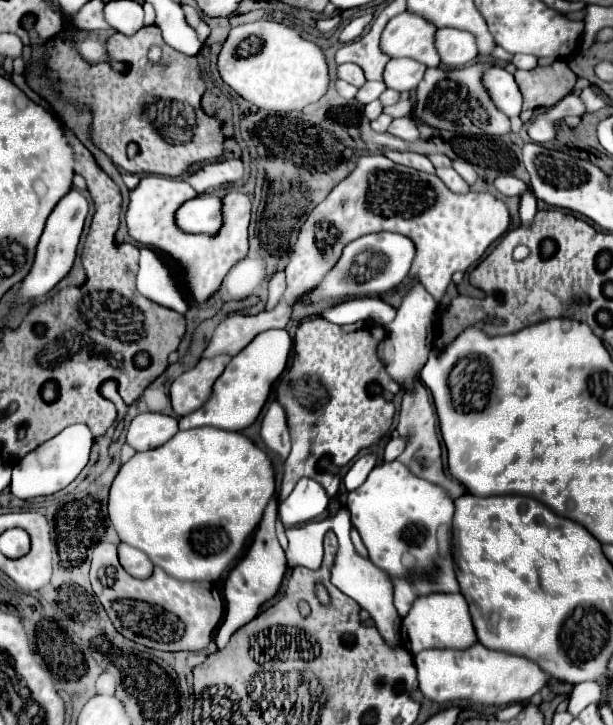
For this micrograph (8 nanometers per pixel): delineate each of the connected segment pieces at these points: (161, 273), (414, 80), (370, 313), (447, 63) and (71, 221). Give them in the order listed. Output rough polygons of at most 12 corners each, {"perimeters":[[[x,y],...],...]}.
{"perimeters":[[[140,249],[136,283],[144,297],[178,313],[190,309],[172,267]],[[408,57],[390,59],[386,87],[412,91],[426,65]],[[356,297],[324,309],[336,325],[392,321],[396,309],[380,297]],[[438,28],[436,49],[444,67],[478,57],[474,35]],[[72,189],[54,207],[16,305],[70,273],[88,201]]]}

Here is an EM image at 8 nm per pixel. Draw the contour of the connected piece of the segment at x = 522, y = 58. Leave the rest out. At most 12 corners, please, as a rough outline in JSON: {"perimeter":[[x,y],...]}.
{"perimeter":[[514,55],[512,63],[518,69],[534,69],[534,55]]}

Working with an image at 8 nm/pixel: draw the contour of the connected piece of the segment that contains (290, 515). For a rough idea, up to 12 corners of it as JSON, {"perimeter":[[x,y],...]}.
{"perimeter":[[300,479],[280,503],[282,525],[316,519],[330,497],[314,479]]}

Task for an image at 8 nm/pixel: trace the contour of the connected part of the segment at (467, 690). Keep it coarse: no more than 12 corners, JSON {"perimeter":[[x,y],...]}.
{"perimeter":[[426,649],[414,657],[436,703],[528,703],[550,673],[526,657]]}

